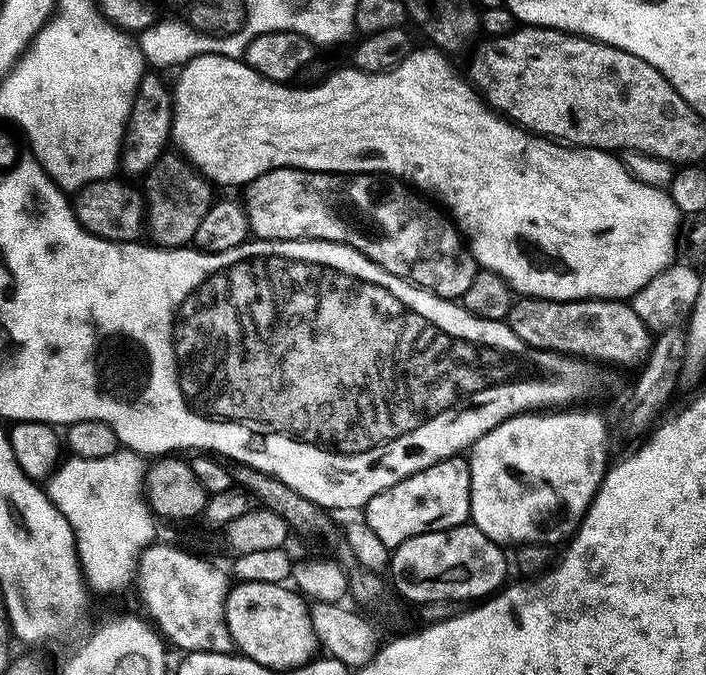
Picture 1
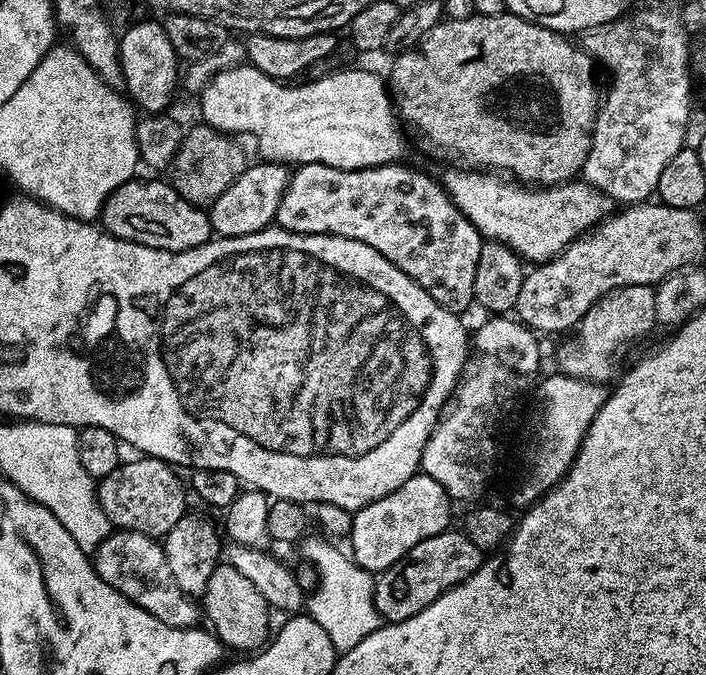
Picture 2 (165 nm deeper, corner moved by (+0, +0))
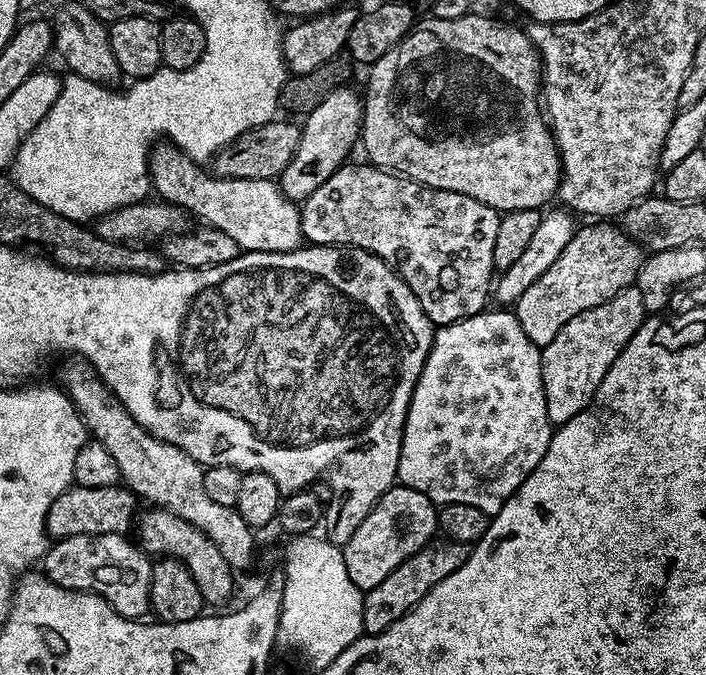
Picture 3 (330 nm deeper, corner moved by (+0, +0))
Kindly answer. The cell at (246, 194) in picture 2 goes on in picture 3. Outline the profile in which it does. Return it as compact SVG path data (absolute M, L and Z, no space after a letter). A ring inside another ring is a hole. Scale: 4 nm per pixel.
M345 86L334 90L326 102L314 106L314 110L302 120L302 131L300 133L300 145L296 148L294 158L282 170L278 177L281 191L286 198L303 202L330 178L340 168L344 167L352 147L357 147L360 140L360 130L364 123L364 102L359 91L355 92L352 86Z

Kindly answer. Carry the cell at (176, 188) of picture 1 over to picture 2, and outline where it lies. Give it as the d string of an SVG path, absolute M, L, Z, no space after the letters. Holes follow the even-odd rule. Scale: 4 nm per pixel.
M197 122L192 129L188 128L183 133L180 149L170 165L170 183L186 202L211 206L218 194L222 194L222 190L226 190L234 178L238 178L250 167L248 152L239 143L243 144L229 133L219 132L209 124Z

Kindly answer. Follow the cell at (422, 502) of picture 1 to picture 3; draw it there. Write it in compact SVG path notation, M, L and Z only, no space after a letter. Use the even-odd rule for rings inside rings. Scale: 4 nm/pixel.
M389 488L383 498L369 510L368 517L358 527L351 529L352 537L349 538L348 545L343 545L346 570L350 570L350 582L354 582L354 586L358 586L361 592L369 592L371 588L378 586L378 582L382 582L382 578L386 578L386 574L390 574L402 562L406 562L406 558L410 558L418 549L429 543L435 537L432 535L437 535L437 532L438 508L430 497L413 488Z

